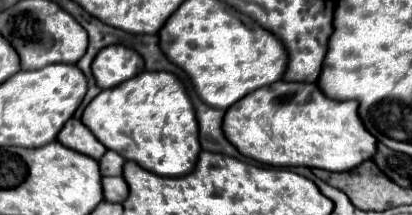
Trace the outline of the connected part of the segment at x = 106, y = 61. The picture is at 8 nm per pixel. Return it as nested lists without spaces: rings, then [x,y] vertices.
[[[114,44],[102,48],[92,62],[92,74],[100,88],[118,86],[124,80],[130,80],[138,72],[144,70],[142,56],[126,46]]]

